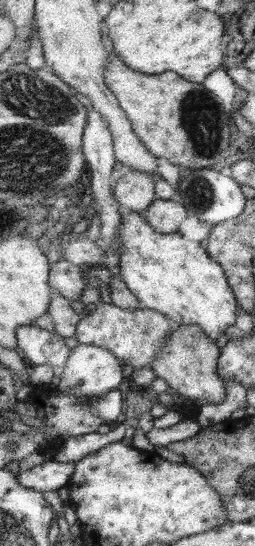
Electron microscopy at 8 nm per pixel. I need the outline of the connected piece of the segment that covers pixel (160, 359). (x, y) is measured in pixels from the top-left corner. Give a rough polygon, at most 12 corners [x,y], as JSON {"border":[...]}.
{"border":[[180,325],[151,367],[179,395],[220,405],[221,347]]}

